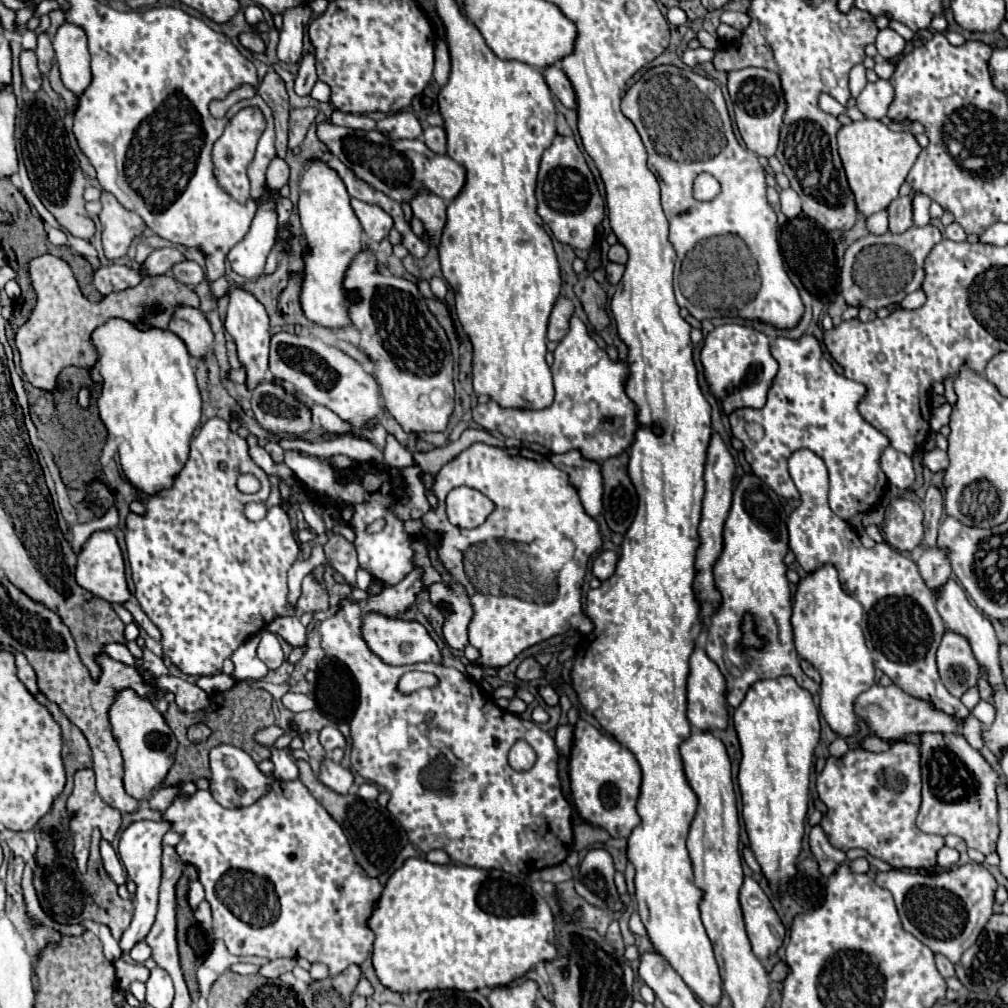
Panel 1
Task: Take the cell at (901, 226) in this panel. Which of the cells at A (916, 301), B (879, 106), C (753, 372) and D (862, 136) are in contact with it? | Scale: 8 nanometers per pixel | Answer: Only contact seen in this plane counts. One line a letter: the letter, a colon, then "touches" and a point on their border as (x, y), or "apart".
A: apart
B: apart
C: apart
D: touches (892, 201)

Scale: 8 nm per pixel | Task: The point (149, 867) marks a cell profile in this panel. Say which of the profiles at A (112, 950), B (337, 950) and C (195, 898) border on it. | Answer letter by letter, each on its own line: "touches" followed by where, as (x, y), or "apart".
A: touches (119, 948)
B: touches (169, 821)
C: apart

